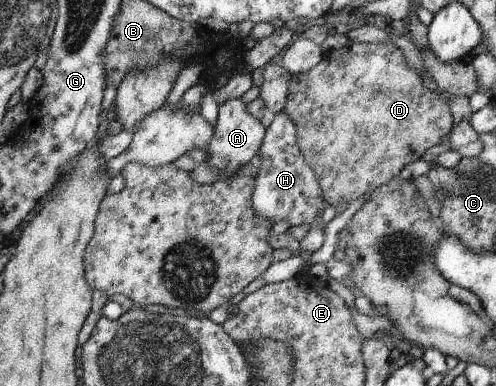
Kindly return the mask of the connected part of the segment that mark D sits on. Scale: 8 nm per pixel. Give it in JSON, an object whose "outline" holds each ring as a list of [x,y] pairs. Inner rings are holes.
{"outline":[[[364,42],[352,43],[350,46],[346,45],[341,49],[339,48],[326,53],[322,61],[310,71],[291,74],[288,99],[283,111],[297,126],[297,142],[300,144],[301,151],[304,153],[306,165],[313,167],[313,170],[316,172],[326,206],[338,206],[339,203],[349,205],[352,201],[360,199],[364,193],[371,192],[378,186],[390,181],[390,179],[399,175],[405,165],[420,159],[426,151],[430,151],[430,147],[441,143],[442,137],[448,135],[454,126],[452,111],[449,108],[447,99],[439,97],[436,92],[432,92],[426,88],[418,75],[418,71],[408,66],[402,50],[390,42],[379,44],[365,44]]]}

